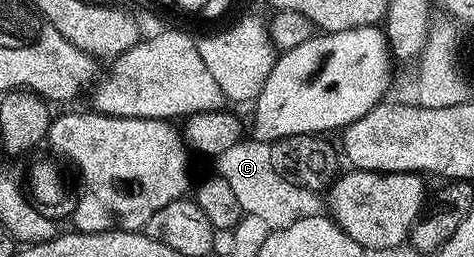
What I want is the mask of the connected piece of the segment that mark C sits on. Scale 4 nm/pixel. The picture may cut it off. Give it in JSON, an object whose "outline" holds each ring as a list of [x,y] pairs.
{"outline":[[[253,138],[253,141],[241,140],[215,158],[216,173],[232,187],[237,204],[245,214],[260,217],[270,230],[293,226],[302,218],[322,215],[323,198],[318,192],[305,190],[282,178],[272,164],[271,144],[268,141]]]}

